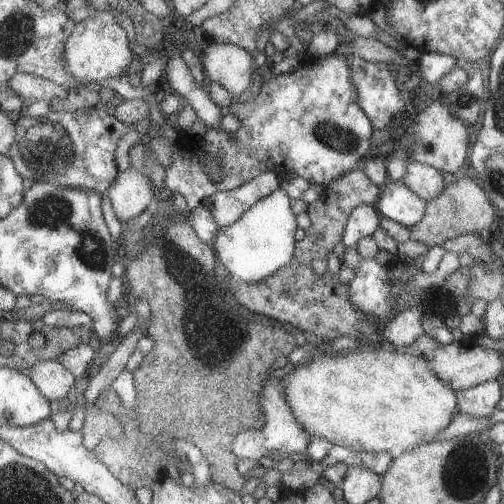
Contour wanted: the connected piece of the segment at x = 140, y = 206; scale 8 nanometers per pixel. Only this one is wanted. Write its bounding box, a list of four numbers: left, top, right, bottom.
[106,167,155,223]

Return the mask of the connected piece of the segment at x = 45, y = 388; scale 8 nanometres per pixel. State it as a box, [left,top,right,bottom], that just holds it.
[31,361,75,405]

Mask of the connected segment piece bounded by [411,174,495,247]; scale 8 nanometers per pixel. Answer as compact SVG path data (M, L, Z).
M459 174L453 183L444 188L439 197L428 202L424 220L411 228L412 239L429 247L442 246L447 240L467 234L480 234L493 223L495 208L483 188L479 188L466 175Z

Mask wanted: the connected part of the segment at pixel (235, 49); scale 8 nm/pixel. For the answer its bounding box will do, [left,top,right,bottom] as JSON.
[202,43,254,98]

